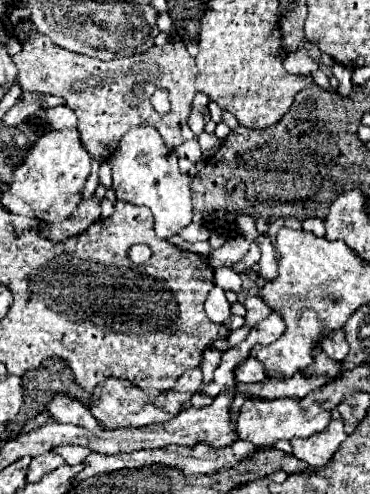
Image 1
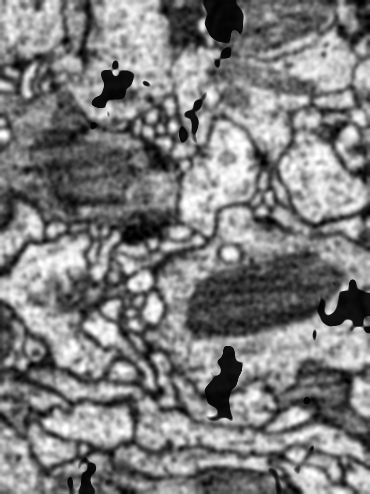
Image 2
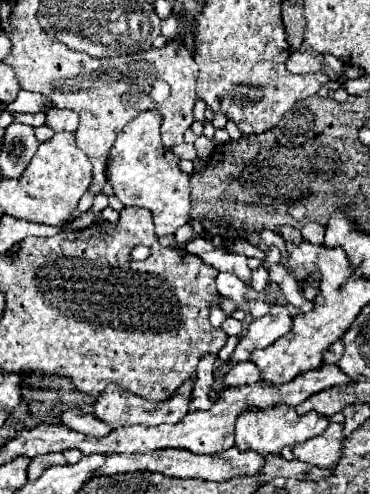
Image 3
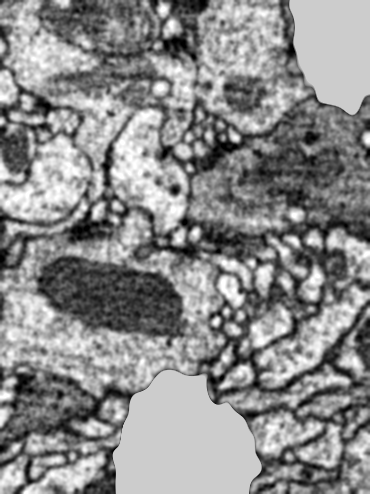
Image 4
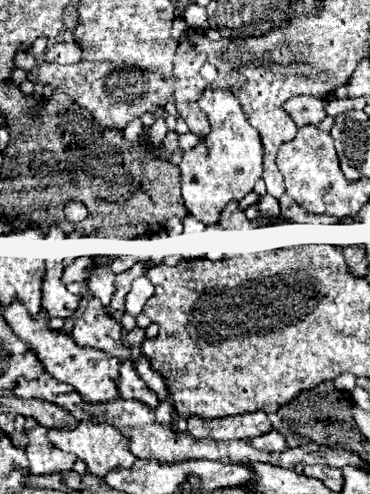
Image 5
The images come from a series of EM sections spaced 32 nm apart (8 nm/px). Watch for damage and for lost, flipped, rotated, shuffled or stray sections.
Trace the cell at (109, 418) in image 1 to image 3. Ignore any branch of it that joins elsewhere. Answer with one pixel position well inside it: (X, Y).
(116, 406)

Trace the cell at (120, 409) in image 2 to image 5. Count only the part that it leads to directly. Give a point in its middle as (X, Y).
(100, 447)

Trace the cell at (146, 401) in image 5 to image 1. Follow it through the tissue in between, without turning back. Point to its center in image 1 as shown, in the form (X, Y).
(250, 372)

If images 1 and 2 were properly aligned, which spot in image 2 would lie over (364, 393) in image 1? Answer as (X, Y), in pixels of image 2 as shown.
(5, 393)

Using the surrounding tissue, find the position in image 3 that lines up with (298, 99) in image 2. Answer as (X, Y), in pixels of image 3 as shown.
(71, 99)

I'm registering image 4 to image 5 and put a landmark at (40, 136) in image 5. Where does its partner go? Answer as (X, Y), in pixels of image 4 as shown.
(329, 142)

